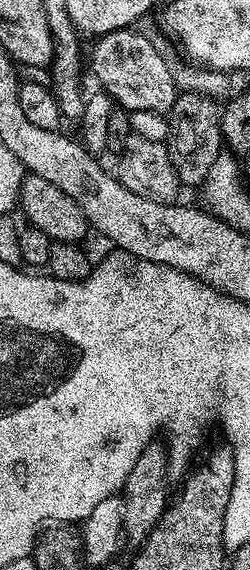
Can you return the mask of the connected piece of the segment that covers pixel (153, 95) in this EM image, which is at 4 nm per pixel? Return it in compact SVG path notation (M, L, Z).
M131 27L105 33L93 42L94 54L89 54L88 65L98 77L106 77L104 92L127 111L156 111L169 114L180 96L176 73L170 70L162 53L137 28Z

